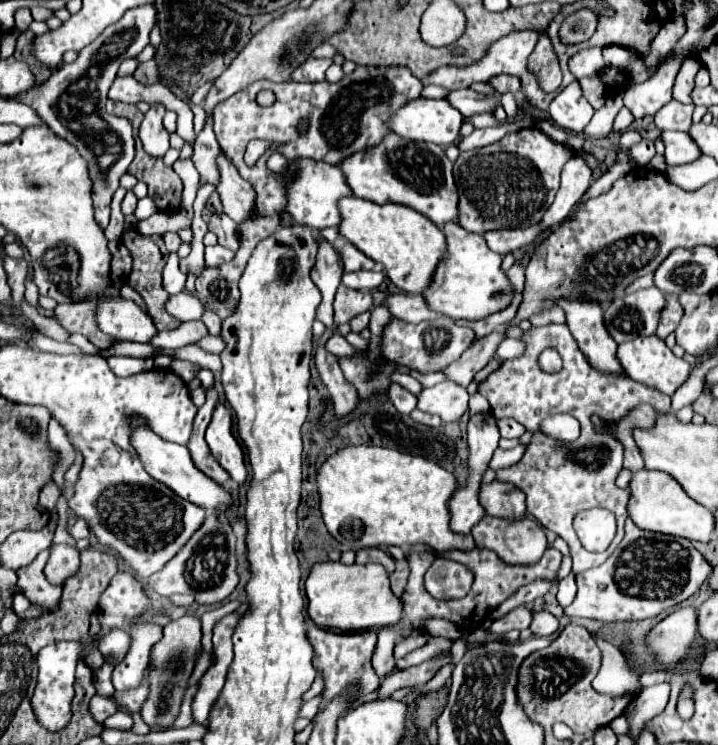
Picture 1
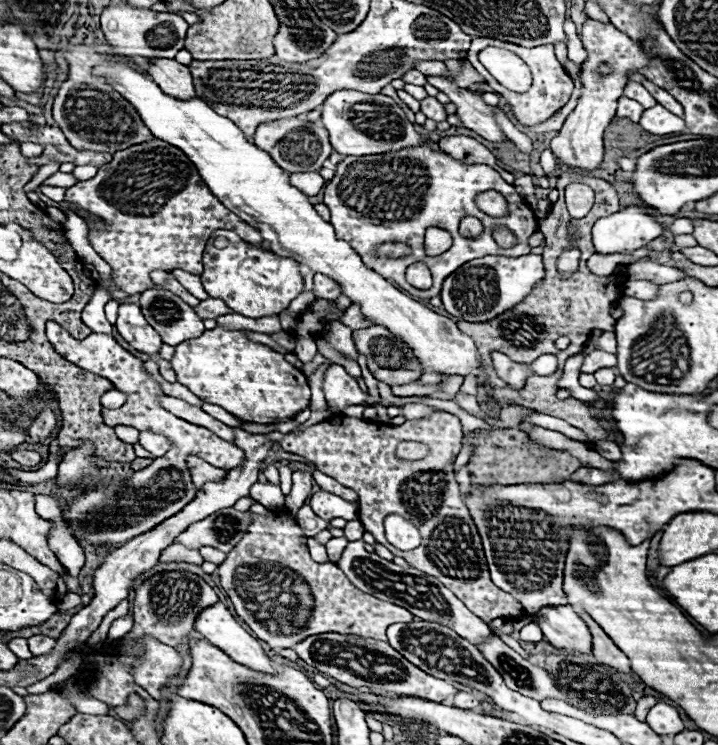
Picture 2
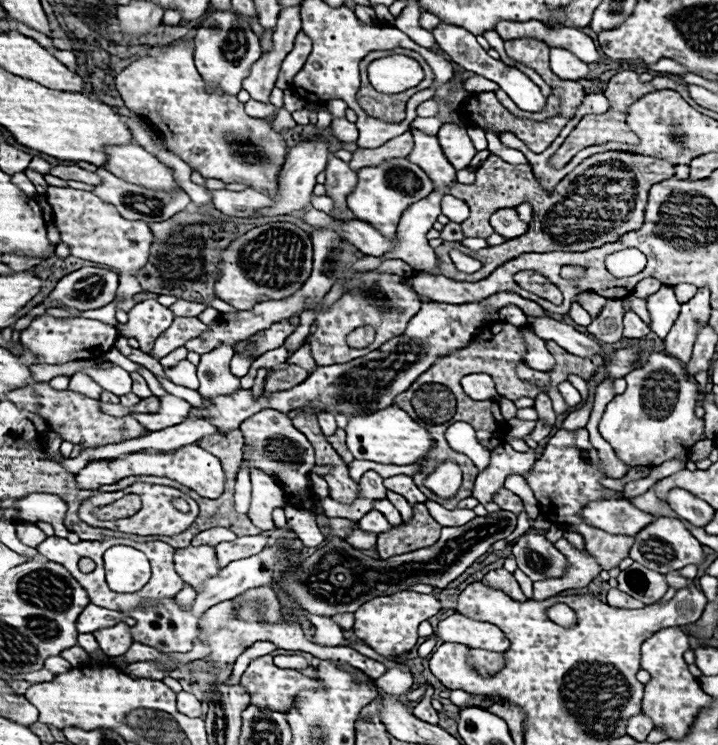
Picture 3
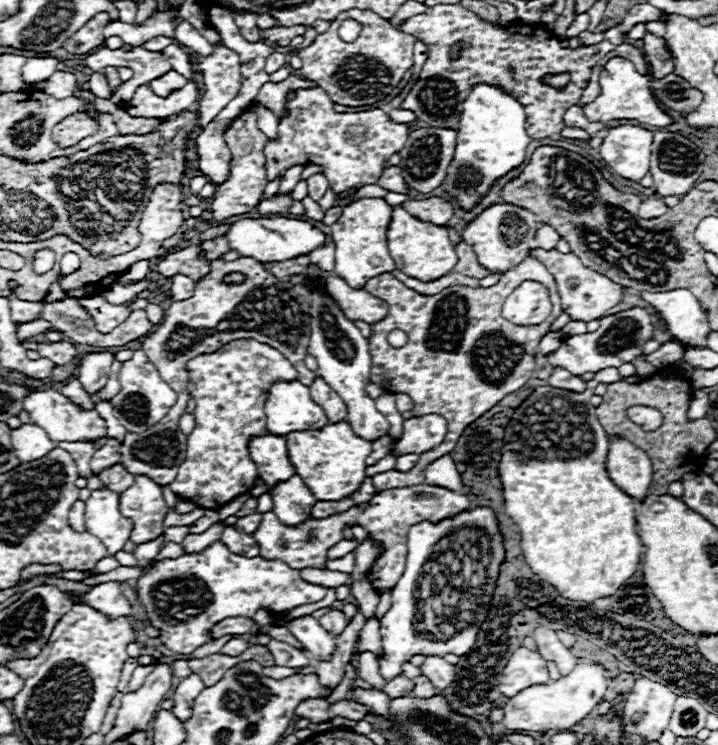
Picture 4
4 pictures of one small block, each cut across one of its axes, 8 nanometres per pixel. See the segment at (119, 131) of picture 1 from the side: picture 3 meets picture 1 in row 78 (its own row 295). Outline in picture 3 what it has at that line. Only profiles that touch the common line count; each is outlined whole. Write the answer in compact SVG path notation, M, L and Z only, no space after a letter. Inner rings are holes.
M80 268L66 274L44 302L58 302L66 308L94 310L110 304L118 288L118 274L104 268Z

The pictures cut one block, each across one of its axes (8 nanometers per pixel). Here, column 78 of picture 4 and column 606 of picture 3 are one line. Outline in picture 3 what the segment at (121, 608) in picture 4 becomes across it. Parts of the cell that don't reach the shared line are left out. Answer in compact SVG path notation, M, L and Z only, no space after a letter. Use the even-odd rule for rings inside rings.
M612 588L612 590L608 590L606 604L614 606L614 608L630 608L630 610L632 610L632 608L642 608L642 606L644 606L640 600L632 598L632 596L624 594L624 592L620 592L618 588Z

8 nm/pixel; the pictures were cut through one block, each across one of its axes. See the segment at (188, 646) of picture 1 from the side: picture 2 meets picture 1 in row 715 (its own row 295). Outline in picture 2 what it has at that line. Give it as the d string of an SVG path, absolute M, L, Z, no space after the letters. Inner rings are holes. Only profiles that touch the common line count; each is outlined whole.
M152 288L142 292L140 308L148 324L170 346L178 346L184 340L192 340L204 332L204 324L196 316L194 308L170 290Z

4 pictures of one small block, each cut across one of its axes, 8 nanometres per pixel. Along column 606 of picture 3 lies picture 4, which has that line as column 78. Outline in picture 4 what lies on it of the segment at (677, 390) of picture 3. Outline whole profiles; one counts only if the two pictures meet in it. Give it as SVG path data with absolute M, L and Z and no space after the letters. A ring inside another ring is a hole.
M35 391L24 400L24 408L30 414L30 422L44 428L54 442L80 442L80 440L98 440L108 436L106 420L96 410L82 410L78 404L74 404L70 398L62 396L60 392Z

